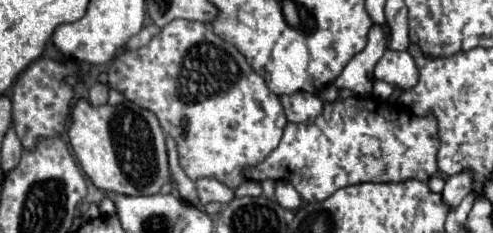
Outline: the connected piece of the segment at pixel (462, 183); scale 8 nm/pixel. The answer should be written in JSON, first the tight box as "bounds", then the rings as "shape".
{"bounds":[441,171,473,209],"shape":[[[463,171],[459,175],[451,175],[445,181],[445,187],[441,191],[443,203],[453,209],[457,207],[469,193],[471,193],[471,185],[473,185],[473,173],[471,171]]]}

